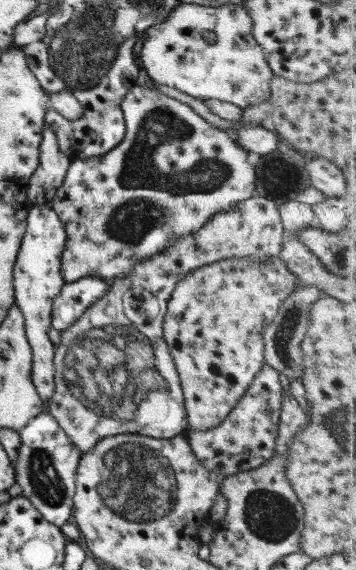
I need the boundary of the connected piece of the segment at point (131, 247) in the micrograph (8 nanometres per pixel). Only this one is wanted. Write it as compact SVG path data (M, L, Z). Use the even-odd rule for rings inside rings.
M138 85L128 91L121 102L121 107L126 130L128 130L126 138L120 142L120 146L115 146L106 154L71 161L64 182L57 188L56 196L50 202L50 206L64 223L67 234L65 249L62 252L62 275L67 283L76 282L87 277L97 277L102 280L126 277L134 271L134 266L140 260L148 260L152 256L158 256L158 254L166 252L176 240L200 230L214 214L220 214L224 210L234 210L240 202L256 195L256 171L254 166L246 160L248 152L238 145L238 142L232 138L230 133L219 130L206 122L204 118L192 110L191 106L182 104L176 98L164 96L164 94L160 94L159 90L150 90L150 88ZM148 168L152 168L156 174L160 172L160 178L154 180L154 186L148 186L144 182L140 184L140 172L150 172Z

